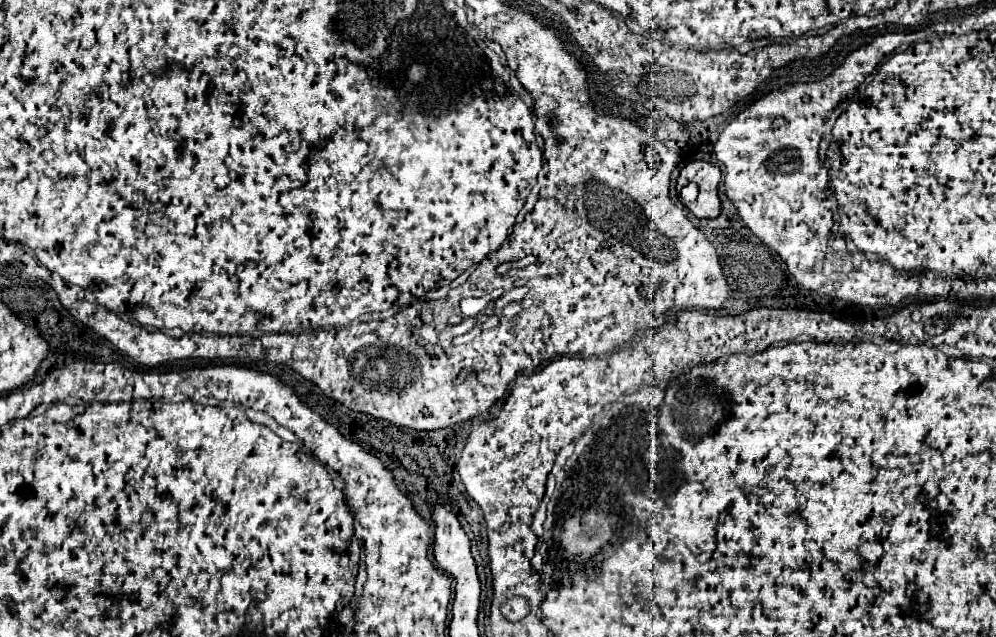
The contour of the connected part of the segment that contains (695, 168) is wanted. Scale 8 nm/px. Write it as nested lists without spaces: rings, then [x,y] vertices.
[[[694,160],[688,162],[678,176],[678,190],[682,190],[686,184],[698,184],[698,198],[694,202],[688,202],[686,208],[698,216],[698,218],[718,218],[722,204],[718,198],[718,182],[720,182],[720,168],[704,162]]]

